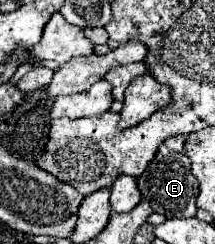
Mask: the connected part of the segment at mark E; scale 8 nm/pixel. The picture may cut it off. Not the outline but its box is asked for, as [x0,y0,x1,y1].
[137,145,199,219]

